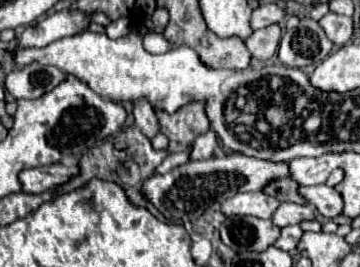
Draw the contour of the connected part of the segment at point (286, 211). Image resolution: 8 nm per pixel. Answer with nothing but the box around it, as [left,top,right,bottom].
[272,203,314,229]

